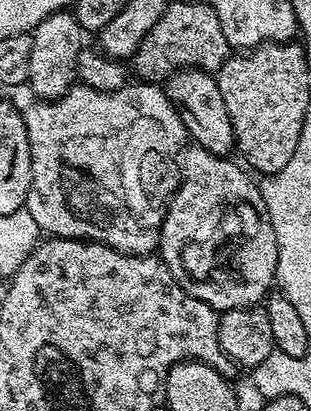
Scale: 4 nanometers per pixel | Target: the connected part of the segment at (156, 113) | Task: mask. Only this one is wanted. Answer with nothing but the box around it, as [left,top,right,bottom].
[23,82,187,256]

